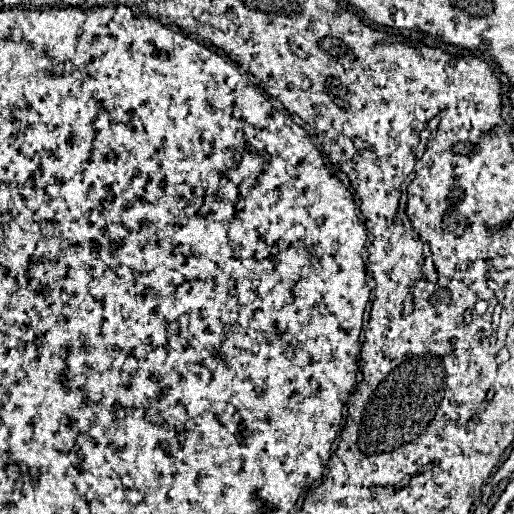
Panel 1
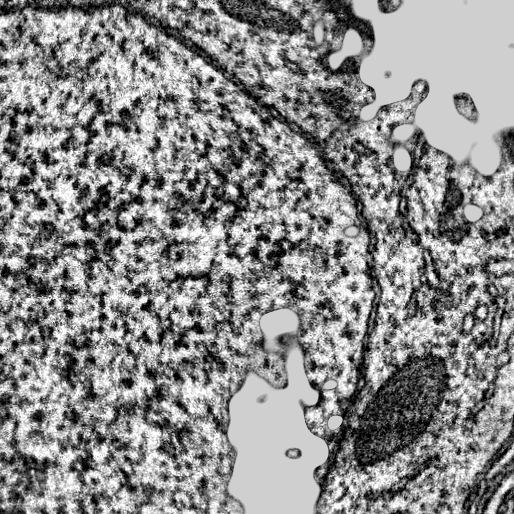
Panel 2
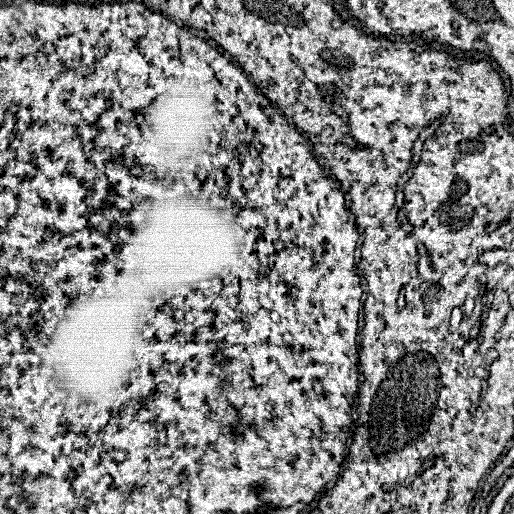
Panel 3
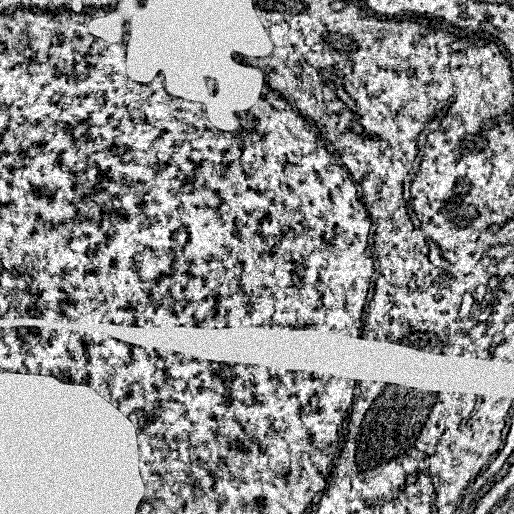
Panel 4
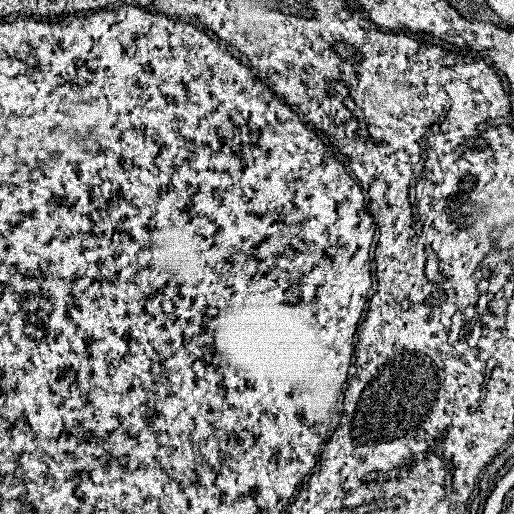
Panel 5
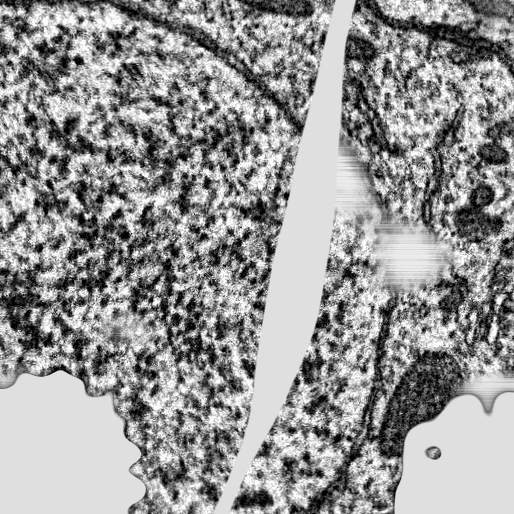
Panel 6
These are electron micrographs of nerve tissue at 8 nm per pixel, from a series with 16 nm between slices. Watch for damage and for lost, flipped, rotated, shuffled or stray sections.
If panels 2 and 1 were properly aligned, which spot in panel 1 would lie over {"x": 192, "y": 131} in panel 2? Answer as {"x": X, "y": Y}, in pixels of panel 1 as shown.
{"x": 201, "y": 132}

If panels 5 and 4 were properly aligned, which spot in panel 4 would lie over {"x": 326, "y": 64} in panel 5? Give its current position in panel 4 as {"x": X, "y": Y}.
{"x": 319, "y": 57}

